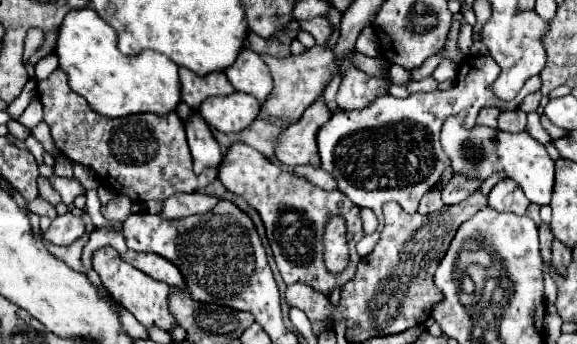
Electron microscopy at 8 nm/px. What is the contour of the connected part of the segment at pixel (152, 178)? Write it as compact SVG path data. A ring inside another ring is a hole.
M61 68L39 82L37 90L45 110L43 120L49 124L59 152L91 168L101 182L129 196L133 202L167 200L177 192L197 192L217 178L215 170L205 170L205 174L195 176L185 124L177 114L167 114L165 118L155 118L155 114L133 114L125 118L99 116L89 108L85 98L69 88L67 74Z

